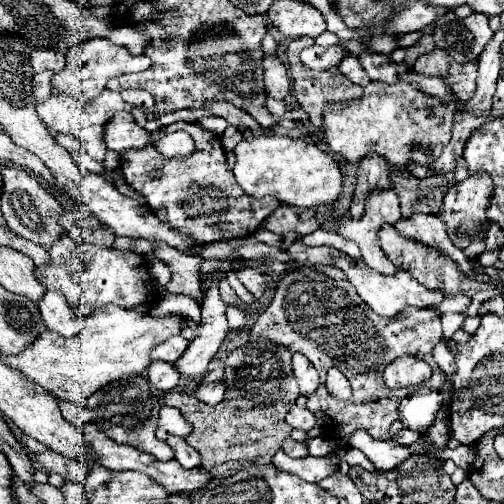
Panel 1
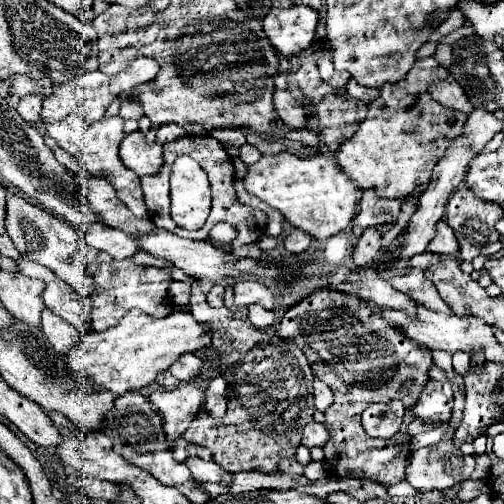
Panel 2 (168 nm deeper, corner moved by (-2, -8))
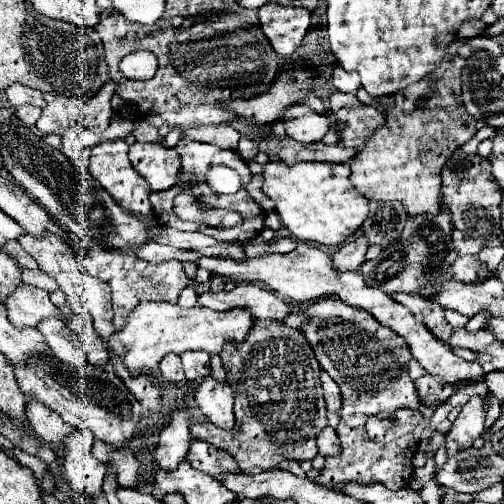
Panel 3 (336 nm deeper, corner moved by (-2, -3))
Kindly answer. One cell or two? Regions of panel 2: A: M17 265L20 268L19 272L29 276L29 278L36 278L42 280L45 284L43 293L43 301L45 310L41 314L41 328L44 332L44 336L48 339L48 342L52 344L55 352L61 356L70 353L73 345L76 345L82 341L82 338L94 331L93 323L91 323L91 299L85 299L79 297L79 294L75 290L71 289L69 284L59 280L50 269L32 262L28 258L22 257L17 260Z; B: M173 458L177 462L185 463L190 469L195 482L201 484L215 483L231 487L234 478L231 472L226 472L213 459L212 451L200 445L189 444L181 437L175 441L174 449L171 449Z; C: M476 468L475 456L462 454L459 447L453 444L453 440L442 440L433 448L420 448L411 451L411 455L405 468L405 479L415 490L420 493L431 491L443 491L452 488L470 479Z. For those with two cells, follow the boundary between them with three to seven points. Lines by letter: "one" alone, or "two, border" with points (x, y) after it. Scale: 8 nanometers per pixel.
A: two, border (45, 309), (50, 309), (70, 323), (83, 336)
B: two, border (212, 459), (206, 460), (193, 456), (185, 462)
C: one

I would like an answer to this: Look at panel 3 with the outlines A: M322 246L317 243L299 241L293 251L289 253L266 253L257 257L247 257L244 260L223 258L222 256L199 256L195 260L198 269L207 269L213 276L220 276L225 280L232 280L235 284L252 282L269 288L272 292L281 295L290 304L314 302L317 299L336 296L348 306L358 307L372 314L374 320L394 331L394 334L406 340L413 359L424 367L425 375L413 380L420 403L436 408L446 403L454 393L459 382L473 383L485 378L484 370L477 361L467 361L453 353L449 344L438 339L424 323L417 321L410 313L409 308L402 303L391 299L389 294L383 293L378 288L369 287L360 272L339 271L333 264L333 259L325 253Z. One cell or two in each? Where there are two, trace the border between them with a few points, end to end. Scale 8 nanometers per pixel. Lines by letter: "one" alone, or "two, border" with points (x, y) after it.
A: two, border (427, 372), (437, 374), (446, 382), (455, 386)

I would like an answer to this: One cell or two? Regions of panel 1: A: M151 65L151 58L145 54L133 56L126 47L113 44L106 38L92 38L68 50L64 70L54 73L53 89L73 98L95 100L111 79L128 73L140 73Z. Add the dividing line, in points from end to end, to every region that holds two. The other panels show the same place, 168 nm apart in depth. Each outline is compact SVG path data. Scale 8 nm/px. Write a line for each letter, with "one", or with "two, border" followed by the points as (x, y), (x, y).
A: one

